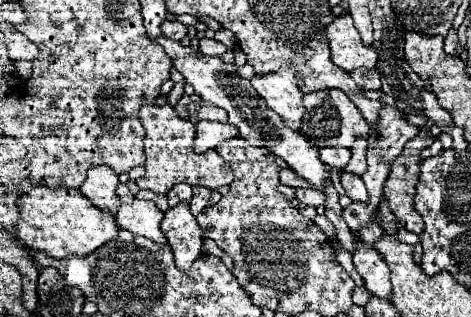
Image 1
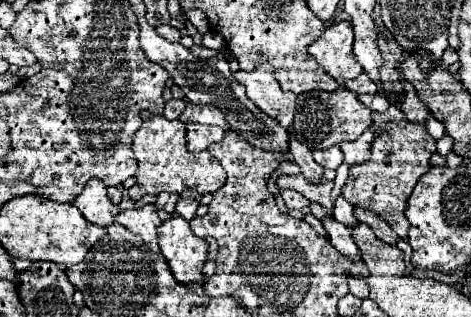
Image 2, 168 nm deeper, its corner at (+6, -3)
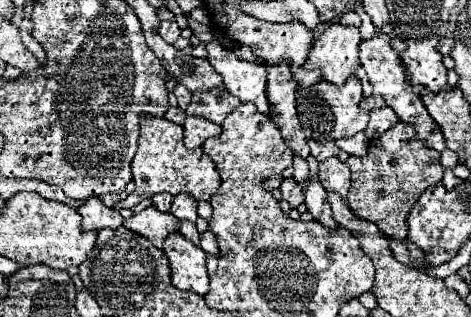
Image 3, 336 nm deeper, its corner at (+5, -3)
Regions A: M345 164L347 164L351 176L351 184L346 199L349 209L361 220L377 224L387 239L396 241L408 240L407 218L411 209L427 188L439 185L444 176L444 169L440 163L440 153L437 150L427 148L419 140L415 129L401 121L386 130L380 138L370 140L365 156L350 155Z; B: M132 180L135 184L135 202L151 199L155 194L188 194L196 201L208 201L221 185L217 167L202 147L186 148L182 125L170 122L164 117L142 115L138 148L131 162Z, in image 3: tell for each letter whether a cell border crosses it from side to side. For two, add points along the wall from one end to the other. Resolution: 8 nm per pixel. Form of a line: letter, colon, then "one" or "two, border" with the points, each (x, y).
A: one
B: one

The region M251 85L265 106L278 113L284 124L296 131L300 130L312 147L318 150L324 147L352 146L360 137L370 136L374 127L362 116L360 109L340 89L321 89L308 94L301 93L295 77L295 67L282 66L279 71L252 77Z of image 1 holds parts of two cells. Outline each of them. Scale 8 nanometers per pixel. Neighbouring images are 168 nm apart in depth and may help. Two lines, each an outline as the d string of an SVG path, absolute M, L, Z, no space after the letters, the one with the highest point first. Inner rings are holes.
M282 66L279 71L252 77L251 85L265 106L278 113L284 124L296 131L300 130L300 122L305 112L303 93L297 84L295 67Z
M321 89L303 94L304 115L300 122L300 132L305 135L312 147L352 146L360 137L370 136L374 127L362 116L360 109L340 89Z

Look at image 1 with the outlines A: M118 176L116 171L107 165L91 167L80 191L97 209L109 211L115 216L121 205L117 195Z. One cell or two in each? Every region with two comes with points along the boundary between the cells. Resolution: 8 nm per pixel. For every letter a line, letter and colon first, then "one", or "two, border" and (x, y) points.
A: one

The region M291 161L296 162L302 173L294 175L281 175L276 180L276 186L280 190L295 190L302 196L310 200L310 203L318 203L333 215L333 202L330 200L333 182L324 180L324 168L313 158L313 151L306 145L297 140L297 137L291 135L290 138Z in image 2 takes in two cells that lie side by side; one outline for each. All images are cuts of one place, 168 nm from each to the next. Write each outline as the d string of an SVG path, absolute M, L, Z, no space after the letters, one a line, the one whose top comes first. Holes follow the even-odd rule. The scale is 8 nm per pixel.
M291 135L289 144L291 161L296 162L306 180L309 180L312 184L324 182L323 174L325 169L318 162L315 162L313 151L302 144L301 141L298 141L294 135Z
M299 173L296 176L281 175L276 180L276 186L280 190L290 189L299 192L307 200L310 200L310 203L320 204L330 215L333 215L333 202L330 200L332 187L334 187L333 182L324 181L319 182L319 184L312 184L309 180L306 180L302 173Z

